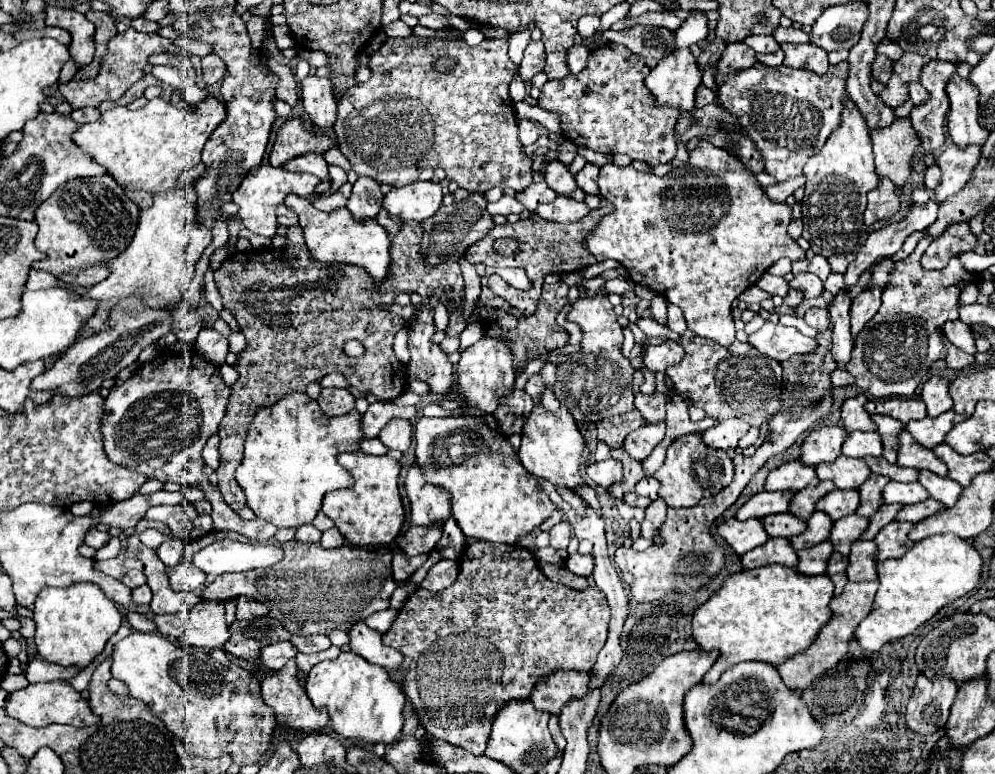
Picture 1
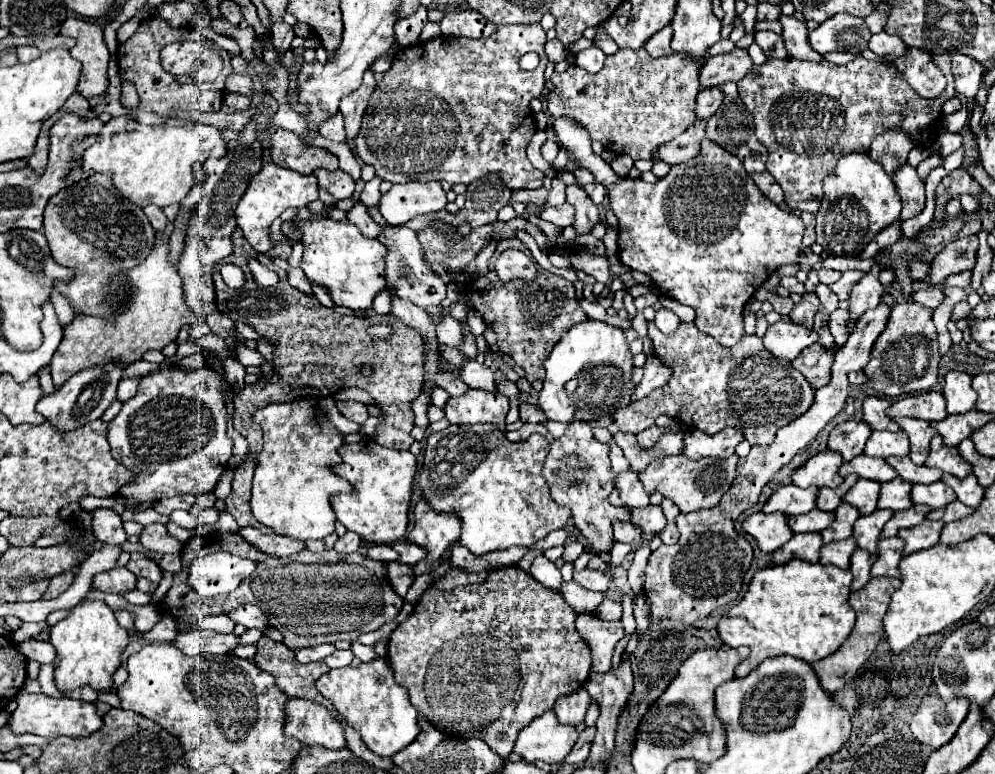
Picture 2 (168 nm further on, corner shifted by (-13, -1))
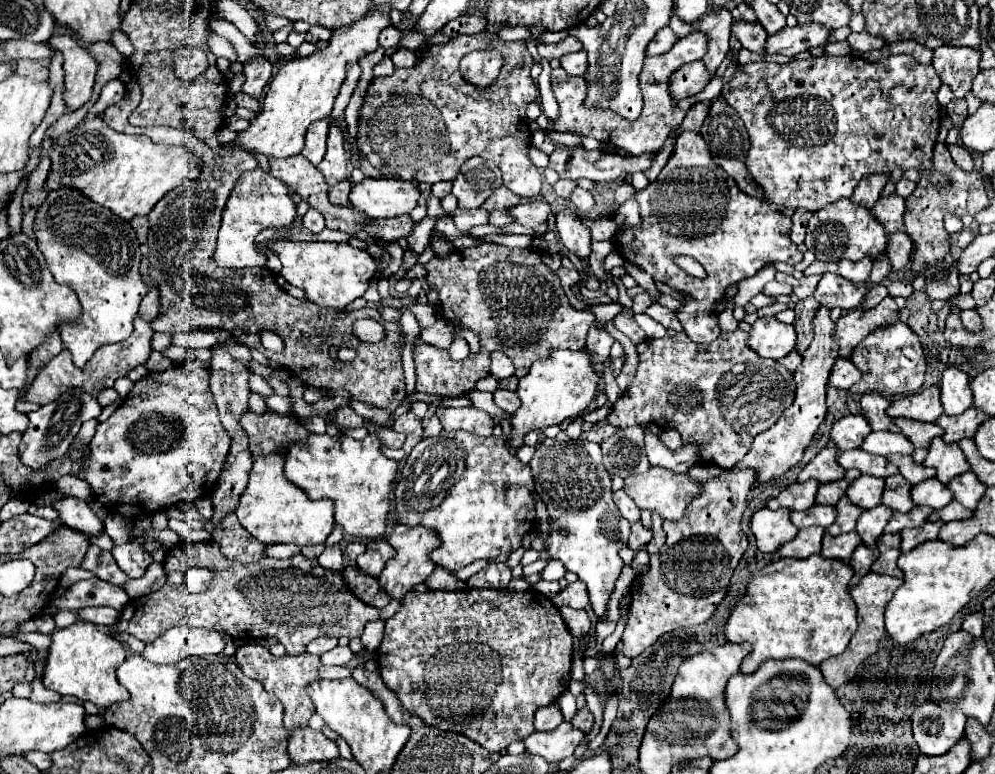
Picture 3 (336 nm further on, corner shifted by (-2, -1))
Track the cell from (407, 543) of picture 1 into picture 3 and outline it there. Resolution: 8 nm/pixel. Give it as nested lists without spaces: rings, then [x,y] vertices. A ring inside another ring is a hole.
[[[373,539],[367,543],[367,551],[357,557],[357,567],[361,571],[377,577],[383,571],[385,563],[389,559],[393,559],[395,553],[397,551],[393,551],[393,547],[385,539]]]

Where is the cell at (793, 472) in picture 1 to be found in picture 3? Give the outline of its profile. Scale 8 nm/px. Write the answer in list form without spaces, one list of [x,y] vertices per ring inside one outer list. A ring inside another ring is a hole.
[[[825,447],[801,469],[797,481],[803,483],[807,479],[817,479],[819,483],[831,483],[843,479],[843,475],[845,471],[837,463],[837,447]]]

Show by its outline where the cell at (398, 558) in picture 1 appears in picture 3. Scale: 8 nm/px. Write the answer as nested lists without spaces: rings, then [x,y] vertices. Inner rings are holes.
[[[355,565],[347,567],[343,571],[343,577],[349,583],[349,587],[353,587],[353,591],[357,591],[357,595],[361,595],[361,599],[365,599],[365,603],[369,603],[377,609],[383,609],[391,601],[389,593],[381,587],[377,577],[371,577],[371,575],[359,571],[359,567],[355,567]]]

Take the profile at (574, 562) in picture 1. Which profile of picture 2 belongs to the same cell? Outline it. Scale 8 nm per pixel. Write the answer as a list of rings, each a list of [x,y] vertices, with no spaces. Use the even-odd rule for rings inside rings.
[[[582,569],[582,571],[574,573],[574,581],[588,591],[600,591],[600,593],[606,593],[608,585],[610,585],[610,579],[604,573],[590,571],[590,569]]]

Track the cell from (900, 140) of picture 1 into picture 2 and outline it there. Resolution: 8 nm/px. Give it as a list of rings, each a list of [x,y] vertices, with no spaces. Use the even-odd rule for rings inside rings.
[[[904,165],[900,167],[900,171],[892,177],[892,181],[896,183],[896,191],[902,199],[902,213],[900,219],[912,219],[918,213],[922,213],[926,197],[924,197],[924,183],[920,181],[918,173],[914,167]]]

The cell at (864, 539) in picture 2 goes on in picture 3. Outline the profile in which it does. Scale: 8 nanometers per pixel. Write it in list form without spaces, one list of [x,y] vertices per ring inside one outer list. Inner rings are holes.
[[[877,505],[877,507],[867,509],[867,511],[861,513],[861,517],[857,519],[855,531],[859,533],[859,537],[861,537],[861,541],[863,541],[865,547],[875,549],[875,541],[883,533],[885,525],[889,523],[891,513],[893,511],[889,507],[885,507],[885,505]]]

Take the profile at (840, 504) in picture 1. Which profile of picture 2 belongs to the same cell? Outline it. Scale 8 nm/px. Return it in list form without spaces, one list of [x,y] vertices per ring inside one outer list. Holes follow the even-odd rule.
[[[858,479],[858,483],[848,491],[844,501],[850,505],[856,505],[856,509],[862,515],[868,515],[876,511],[878,497],[880,497],[880,483],[870,479]]]

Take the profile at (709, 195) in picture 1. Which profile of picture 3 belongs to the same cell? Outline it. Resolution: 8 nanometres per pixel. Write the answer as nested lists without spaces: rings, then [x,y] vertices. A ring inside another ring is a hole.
[[[683,131],[679,135],[679,139],[675,141],[675,149],[667,165],[661,169],[659,177],[651,181],[645,189],[637,191],[635,199],[641,207],[641,225],[625,227],[617,231],[613,245],[627,263],[647,271],[655,281],[667,283],[687,301],[687,305],[681,305],[681,309],[677,311],[677,317],[687,337],[695,343],[713,343],[721,335],[719,315],[715,313],[715,305],[725,297],[725,291],[729,285],[735,285],[747,277],[753,277],[759,269],[777,261],[783,261],[789,265],[797,265],[803,261],[803,255],[799,253],[797,245],[793,245],[789,239],[791,219],[779,211],[771,211],[761,199],[745,195],[737,187],[735,179],[729,177],[721,165],[715,163],[703,137],[695,131]],[[679,255],[689,255],[695,261],[699,261],[707,271],[707,277],[697,279],[685,273],[679,265],[673,263],[673,257],[679,257]]]

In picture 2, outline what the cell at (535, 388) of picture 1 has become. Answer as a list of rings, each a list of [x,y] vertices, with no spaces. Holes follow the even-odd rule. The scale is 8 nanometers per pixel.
[[[592,319],[578,323],[568,333],[564,333],[560,343],[552,349],[552,353],[544,361],[546,377],[538,397],[538,405],[548,419],[562,421],[562,423],[570,423],[570,421],[594,423],[598,419],[612,417],[614,411],[630,405],[630,395],[634,389],[634,383],[630,381],[632,367],[634,367],[632,353],[628,351],[628,343],[624,339],[622,329],[606,325],[604,321],[592,321]]]

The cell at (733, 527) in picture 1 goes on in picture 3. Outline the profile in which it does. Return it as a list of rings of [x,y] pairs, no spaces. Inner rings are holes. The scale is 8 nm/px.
[[[767,507],[755,511],[749,521],[749,529],[755,535],[757,547],[763,553],[773,553],[777,547],[787,543],[797,535],[797,529],[789,521],[789,511],[787,509],[777,509],[771,511]]]

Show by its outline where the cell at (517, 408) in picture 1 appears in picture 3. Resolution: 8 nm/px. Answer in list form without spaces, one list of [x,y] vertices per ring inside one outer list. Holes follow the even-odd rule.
[[[497,389],[495,393],[493,393],[493,399],[495,399],[495,403],[497,403],[497,407],[501,407],[501,409],[505,409],[507,413],[515,413],[521,405],[521,401],[519,401],[519,397],[513,393],[513,391],[507,391],[507,389]]]

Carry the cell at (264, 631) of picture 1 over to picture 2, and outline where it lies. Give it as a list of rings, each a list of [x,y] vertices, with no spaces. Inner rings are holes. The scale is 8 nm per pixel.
[[[262,637],[258,643],[256,643],[256,657],[254,657],[254,663],[258,669],[262,671],[268,671],[276,677],[276,683],[278,687],[288,695],[288,697],[300,697],[300,699],[308,699],[308,701],[314,701],[314,703],[320,703],[322,707],[326,707],[330,711],[330,715],[342,723],[342,719],[338,717],[336,709],[328,703],[328,699],[324,699],[318,691],[316,691],[316,679],[324,673],[330,671],[330,667],[323,661],[313,662],[305,665],[296,663],[296,657],[294,657],[294,651],[290,651],[284,643],[278,643],[278,641],[272,641],[270,637]]]

